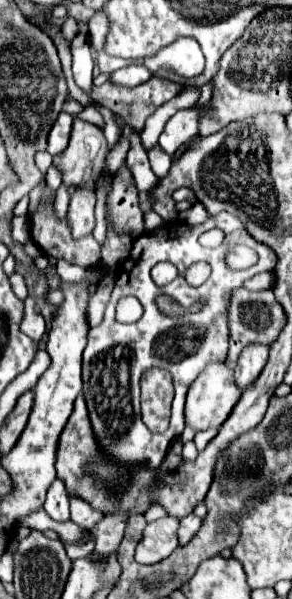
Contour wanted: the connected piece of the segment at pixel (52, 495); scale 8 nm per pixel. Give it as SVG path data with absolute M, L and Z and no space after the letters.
M54 481L48 489L46 495L46 503L44 503L46 513L54 519L54 521L70 521L70 503L66 497L66 489L62 485L62 481Z

